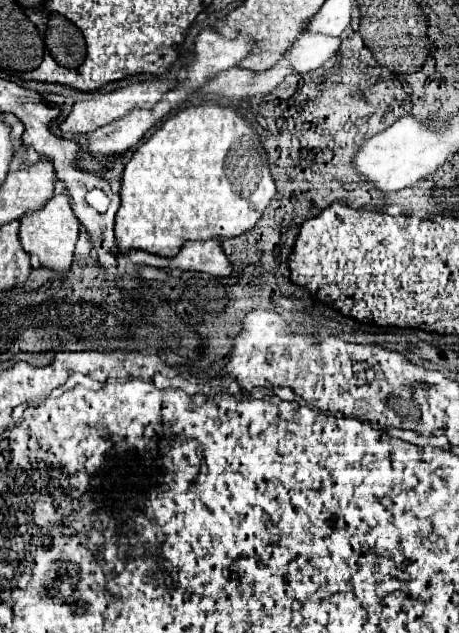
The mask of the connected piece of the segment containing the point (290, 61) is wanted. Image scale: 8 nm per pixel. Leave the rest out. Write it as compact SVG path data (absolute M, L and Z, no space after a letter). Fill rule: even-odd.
M305 33L299 35L291 49L283 55L283 63L287 63L293 73L305 75L309 71L315 71L321 67L327 59L331 59L339 49L341 39L339 37L327 37L327 35L313 35Z

